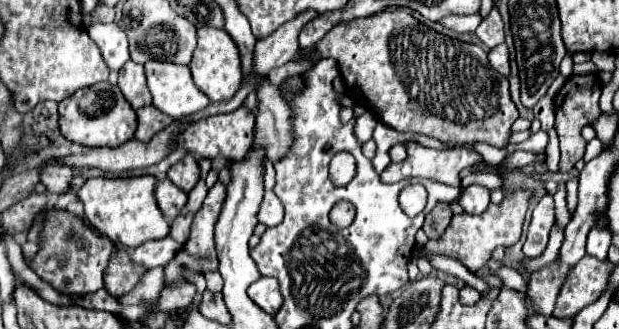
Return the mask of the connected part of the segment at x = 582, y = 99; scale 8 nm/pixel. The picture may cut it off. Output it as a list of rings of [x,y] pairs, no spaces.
[[[572,75],[564,83],[560,93],[556,95],[554,105],[556,105],[556,131],[558,131],[558,139],[560,139],[560,171],[570,171],[574,167],[574,163],[584,157],[586,141],[582,139],[580,129],[600,115],[598,99],[600,99],[600,83],[592,75],[586,75],[586,77]]]

